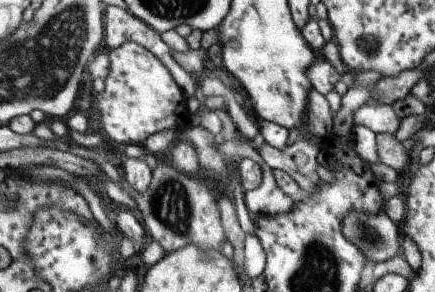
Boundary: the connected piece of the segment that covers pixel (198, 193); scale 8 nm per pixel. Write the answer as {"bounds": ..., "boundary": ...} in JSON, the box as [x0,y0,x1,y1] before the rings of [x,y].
{"bounds":[117,165,227,255],"boundary":[[[156,165],[151,172],[149,186],[144,191],[134,191],[128,186],[121,175],[121,182],[117,183],[134,199],[139,206],[140,221],[145,231],[148,231],[152,241],[158,242],[164,255],[187,245],[210,251],[220,250],[220,246],[227,240],[221,226],[220,214],[208,186],[194,178],[181,174],[171,165]]]}

